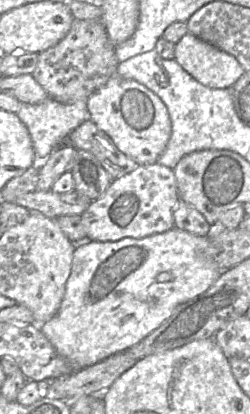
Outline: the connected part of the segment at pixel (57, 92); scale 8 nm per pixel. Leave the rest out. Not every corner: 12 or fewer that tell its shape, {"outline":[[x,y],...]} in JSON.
{"outline":[[75,19],[31,74],[60,103],[117,73],[100,20]]}

